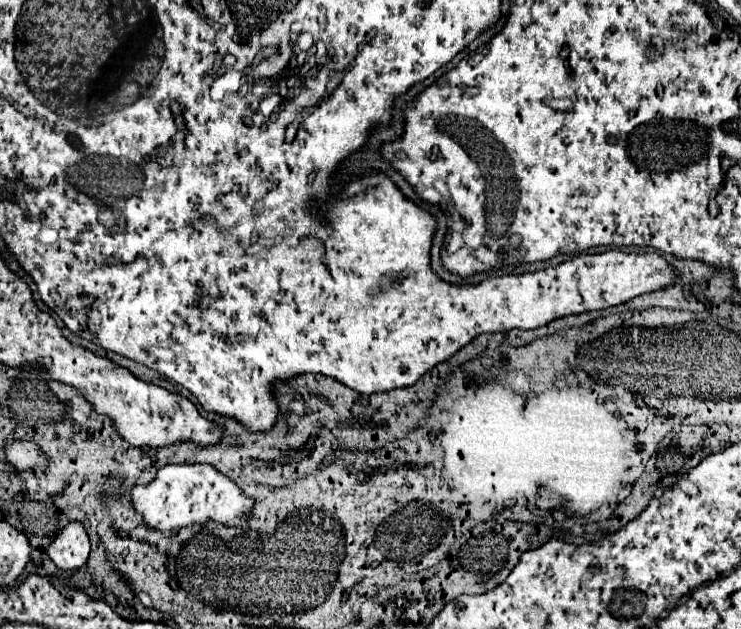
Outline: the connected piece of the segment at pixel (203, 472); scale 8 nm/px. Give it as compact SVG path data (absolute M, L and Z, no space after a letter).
M164 465L150 485L134 487L130 497L134 509L142 513L144 523L162 533L192 523L206 525L210 519L224 525L244 525L254 503L242 495L230 477L210 465Z

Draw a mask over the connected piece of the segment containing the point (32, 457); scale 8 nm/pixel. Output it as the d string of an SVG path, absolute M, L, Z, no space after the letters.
M12 441L10 445L6 445L6 457L8 461L18 469L30 469L36 465L46 465L46 457L40 453L38 445L34 445L32 441Z

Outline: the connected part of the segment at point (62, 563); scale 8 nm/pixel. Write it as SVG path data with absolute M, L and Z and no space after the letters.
M70 521L48 545L48 557L60 569L80 569L90 553L90 539L80 521Z

